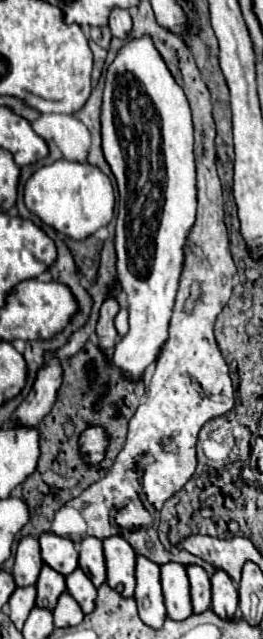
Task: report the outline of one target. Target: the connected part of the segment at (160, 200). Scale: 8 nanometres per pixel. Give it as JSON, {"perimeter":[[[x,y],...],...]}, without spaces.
{"perimeter":[[[150,36],[130,40],[108,68],[102,104],[102,150],[120,190],[114,244],[118,256],[118,278],[126,292],[126,304],[130,312],[130,330],[116,344],[112,362],[122,370],[126,380],[138,382],[144,378],[148,366],[160,356],[168,340],[168,322],[182,270],[182,248],[196,220],[196,172],[192,154],[190,106],[182,88],[170,76],[162,56],[158,56]]]}

